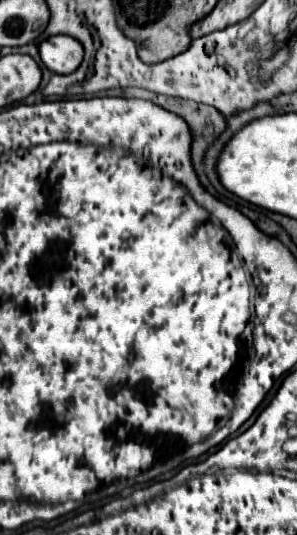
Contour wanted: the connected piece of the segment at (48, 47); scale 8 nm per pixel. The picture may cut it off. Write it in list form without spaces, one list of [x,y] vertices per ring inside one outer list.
[[[50,36],[40,44],[40,58],[54,74],[72,74],[82,64],[84,48],[72,36]]]

